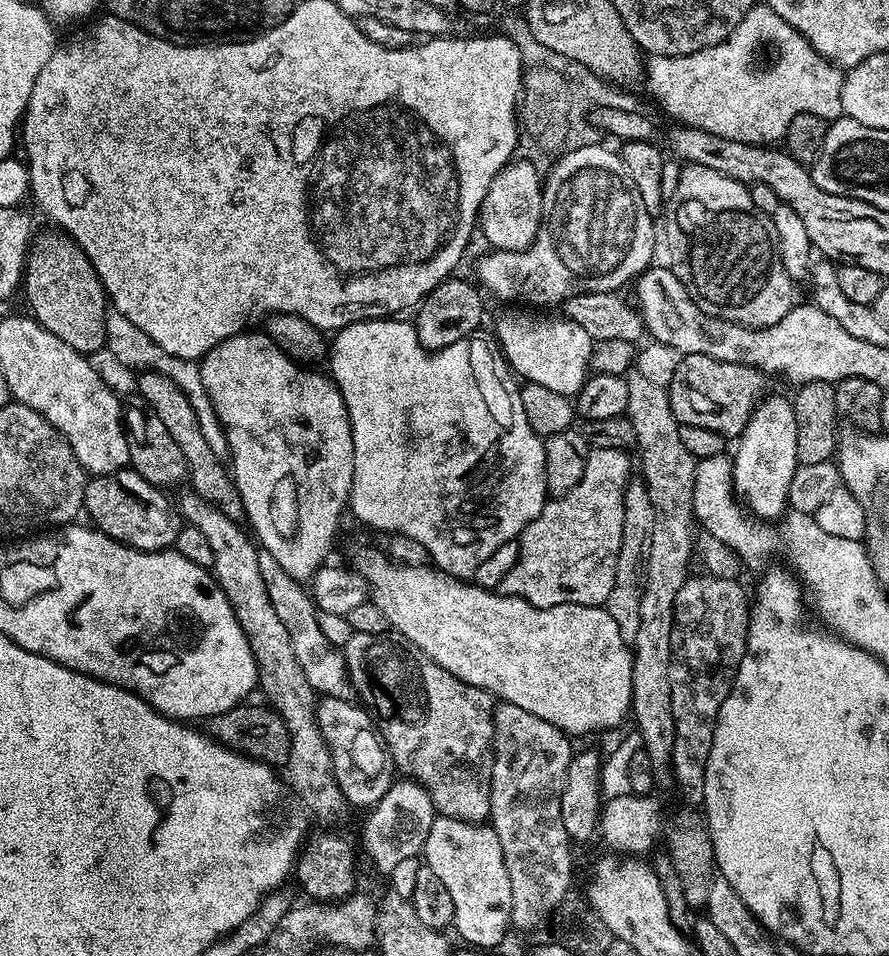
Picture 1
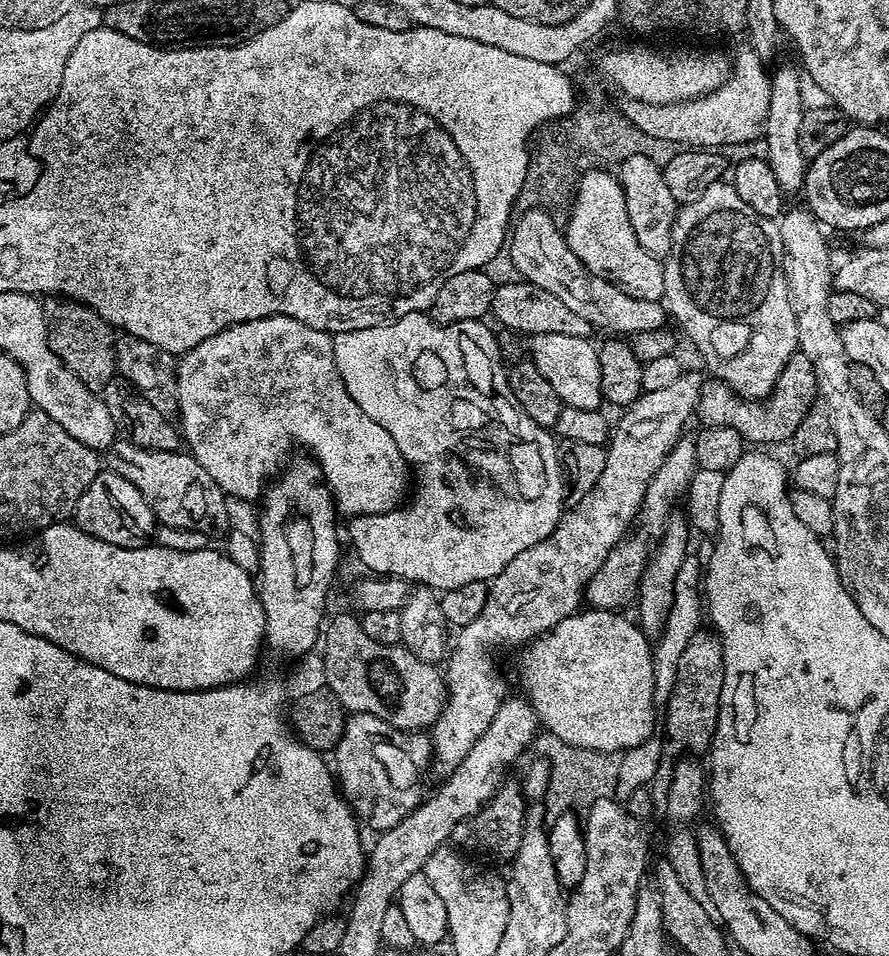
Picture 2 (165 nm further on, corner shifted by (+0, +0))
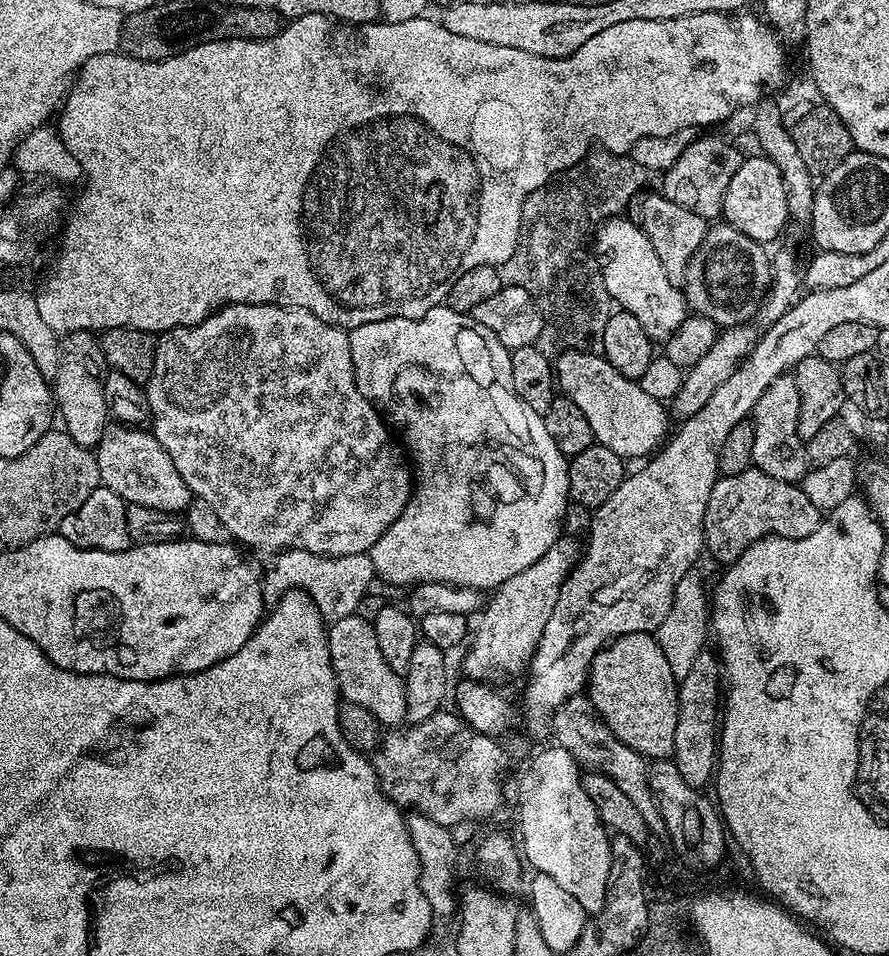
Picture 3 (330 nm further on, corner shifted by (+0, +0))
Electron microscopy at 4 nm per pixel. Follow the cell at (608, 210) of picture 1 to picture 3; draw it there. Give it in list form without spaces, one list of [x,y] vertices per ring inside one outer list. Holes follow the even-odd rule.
[[[627,218],[605,220],[594,233],[594,256],[605,293],[612,295],[623,311],[634,314],[653,341],[663,342],[675,334],[690,314],[688,302],[681,285],[670,282],[654,246],[650,246],[646,234],[635,222]]]

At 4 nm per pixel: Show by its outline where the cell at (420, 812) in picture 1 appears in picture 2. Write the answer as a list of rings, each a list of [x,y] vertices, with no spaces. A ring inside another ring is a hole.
[[[681,371],[678,382],[666,386],[662,390],[641,392],[640,397],[633,404],[628,405],[619,413],[620,421],[615,421],[610,432],[610,439],[606,445],[606,470],[602,470],[602,478],[582,498],[582,502],[571,505],[561,515],[558,526],[538,546],[530,546],[530,550],[522,550],[502,574],[495,576],[488,584],[488,597],[486,606],[482,606],[482,614],[470,622],[470,626],[459,629],[455,633],[454,643],[446,656],[448,669],[443,669],[446,699],[440,717],[430,729],[432,737],[432,763],[433,773],[437,772],[440,778],[447,778],[453,770],[460,765],[462,758],[470,754],[470,746],[478,742],[480,735],[494,722],[494,714],[498,714],[498,706],[509,695],[510,689],[492,657],[492,648],[516,648],[527,645],[538,636],[544,635],[553,628],[562,618],[572,615],[581,607],[585,599],[585,588],[594,574],[606,561],[607,555],[614,550],[617,543],[623,540],[629,531],[628,523],[635,521],[644,507],[644,495],[650,486],[650,478],[658,474],[658,466],[668,456],[668,451],[681,439],[684,423],[693,419],[700,402],[700,391],[706,383],[705,377],[696,372]]]

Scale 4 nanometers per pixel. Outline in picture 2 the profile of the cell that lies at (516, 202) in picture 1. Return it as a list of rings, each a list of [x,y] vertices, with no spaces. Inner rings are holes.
[[[548,210],[532,211],[536,212],[522,213],[520,221],[518,216],[506,244],[508,259],[527,283],[556,295],[573,314],[578,314],[578,318],[582,318],[592,329],[600,331],[601,328],[608,332],[604,334],[631,334],[665,327],[666,308],[660,300],[634,298],[610,281],[596,276],[570,250],[561,229],[556,229],[556,224],[552,221],[553,213]]]

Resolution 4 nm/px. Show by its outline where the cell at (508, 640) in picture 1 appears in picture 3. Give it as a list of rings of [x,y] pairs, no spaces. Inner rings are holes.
[[[634,632],[619,636],[605,645],[593,658],[590,675],[586,681],[586,692],[597,714],[608,729],[630,746],[639,756],[649,761],[667,760],[674,750],[674,729],[678,727],[678,682],[662,646],[651,632]]]

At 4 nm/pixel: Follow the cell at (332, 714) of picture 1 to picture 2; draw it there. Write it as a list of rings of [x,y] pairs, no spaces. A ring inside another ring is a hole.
[[[353,712],[345,719],[344,733],[334,749],[334,772],[338,777],[338,787],[345,800],[352,806],[361,821],[364,820],[379,834],[398,826],[425,799],[424,775],[429,775],[432,763],[432,737],[424,730],[405,730],[390,726],[387,720],[374,718],[374,714]]]

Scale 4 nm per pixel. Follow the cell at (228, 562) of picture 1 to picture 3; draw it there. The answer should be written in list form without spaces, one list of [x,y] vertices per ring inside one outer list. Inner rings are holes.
[[[109,423],[94,451],[101,485],[114,490],[127,505],[150,506],[154,510],[180,514],[194,498],[186,482],[182,482],[182,474],[174,470],[170,454],[166,454],[158,438],[143,427]]]

